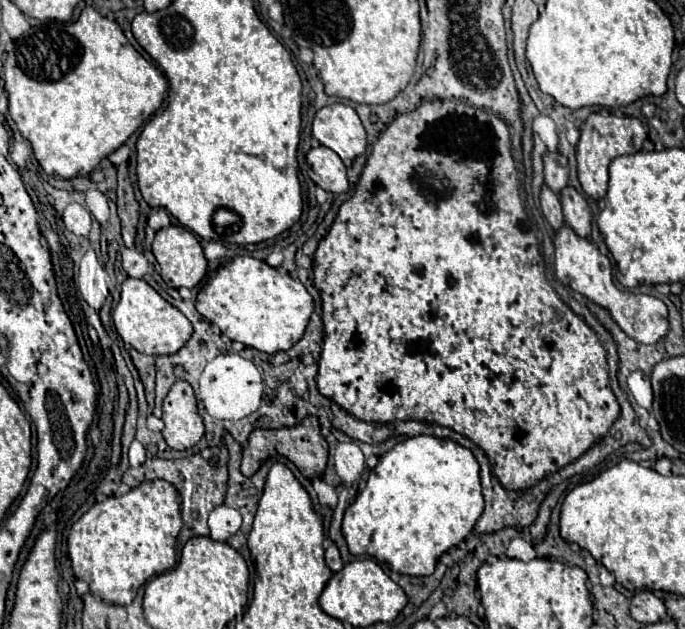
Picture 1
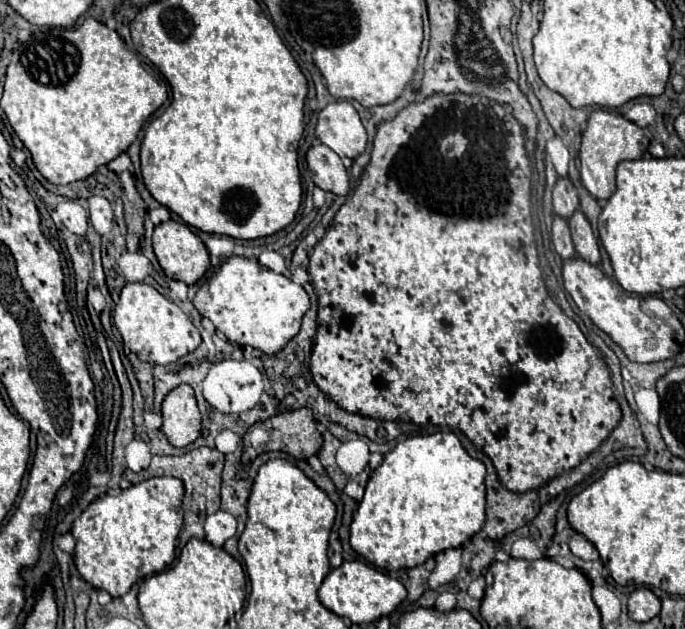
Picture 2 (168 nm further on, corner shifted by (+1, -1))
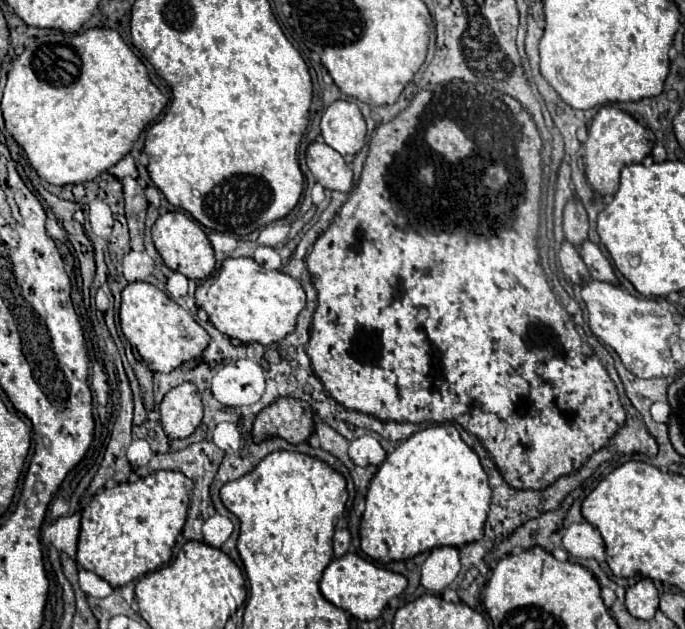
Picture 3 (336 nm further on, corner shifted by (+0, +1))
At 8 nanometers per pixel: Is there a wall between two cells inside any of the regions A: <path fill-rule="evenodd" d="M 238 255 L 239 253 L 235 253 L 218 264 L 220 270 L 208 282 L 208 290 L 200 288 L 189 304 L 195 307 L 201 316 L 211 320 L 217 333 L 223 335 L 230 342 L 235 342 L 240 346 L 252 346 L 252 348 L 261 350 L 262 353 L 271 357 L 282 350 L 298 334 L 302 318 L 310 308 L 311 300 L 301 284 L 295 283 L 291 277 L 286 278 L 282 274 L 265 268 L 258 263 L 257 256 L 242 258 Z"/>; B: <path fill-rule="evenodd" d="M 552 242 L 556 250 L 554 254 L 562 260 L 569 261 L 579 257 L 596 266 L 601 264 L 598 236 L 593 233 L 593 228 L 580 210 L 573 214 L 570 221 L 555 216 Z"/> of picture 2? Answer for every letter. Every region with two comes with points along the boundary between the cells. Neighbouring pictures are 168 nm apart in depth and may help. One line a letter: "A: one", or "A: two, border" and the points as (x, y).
A: one
B: two, border (567, 221), (571, 241), (577, 256)

